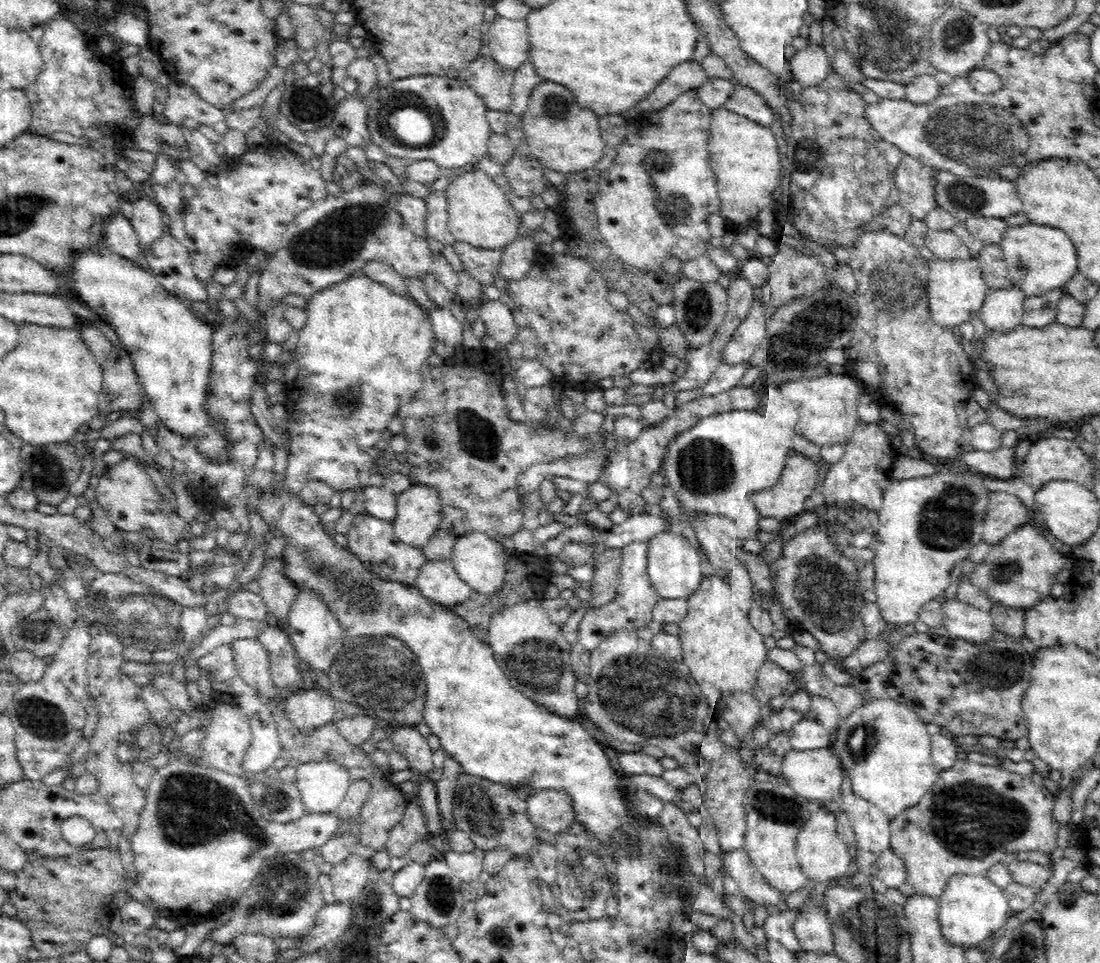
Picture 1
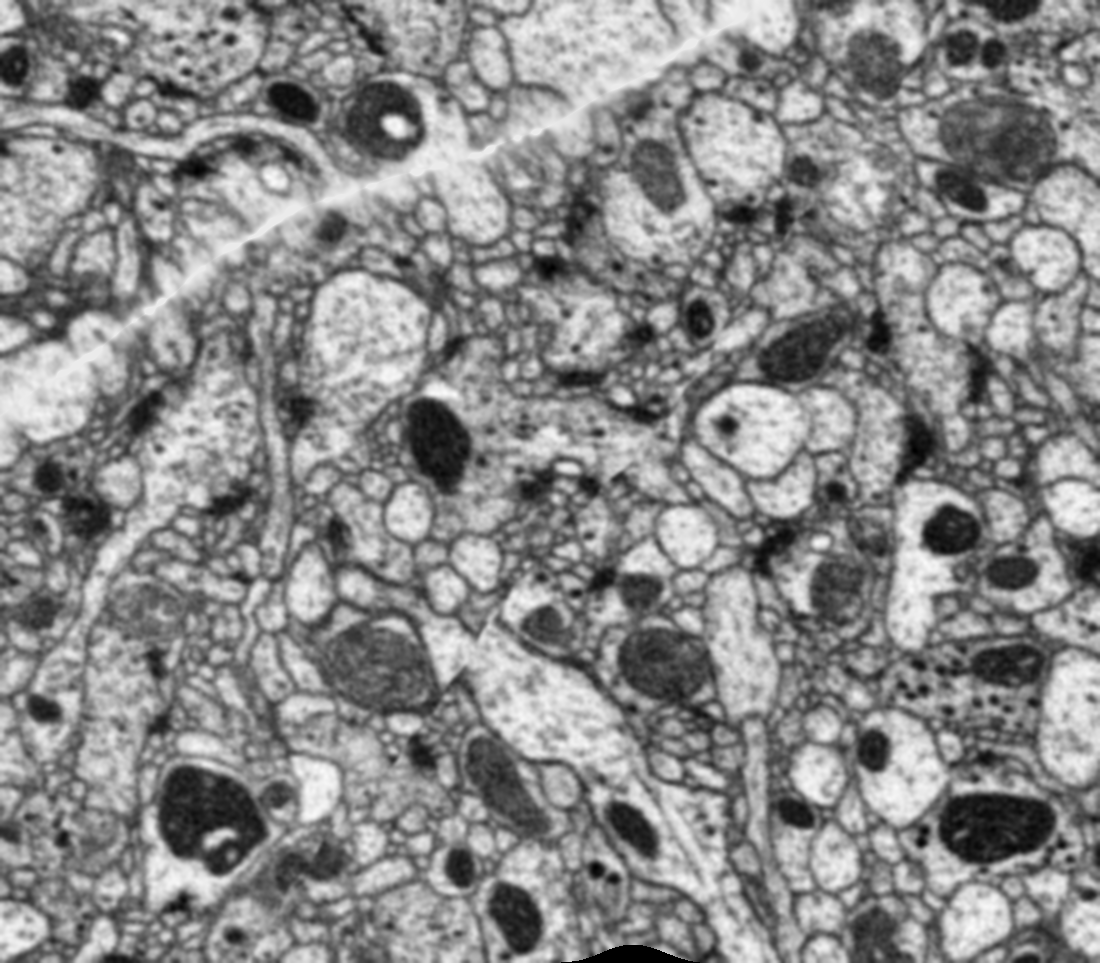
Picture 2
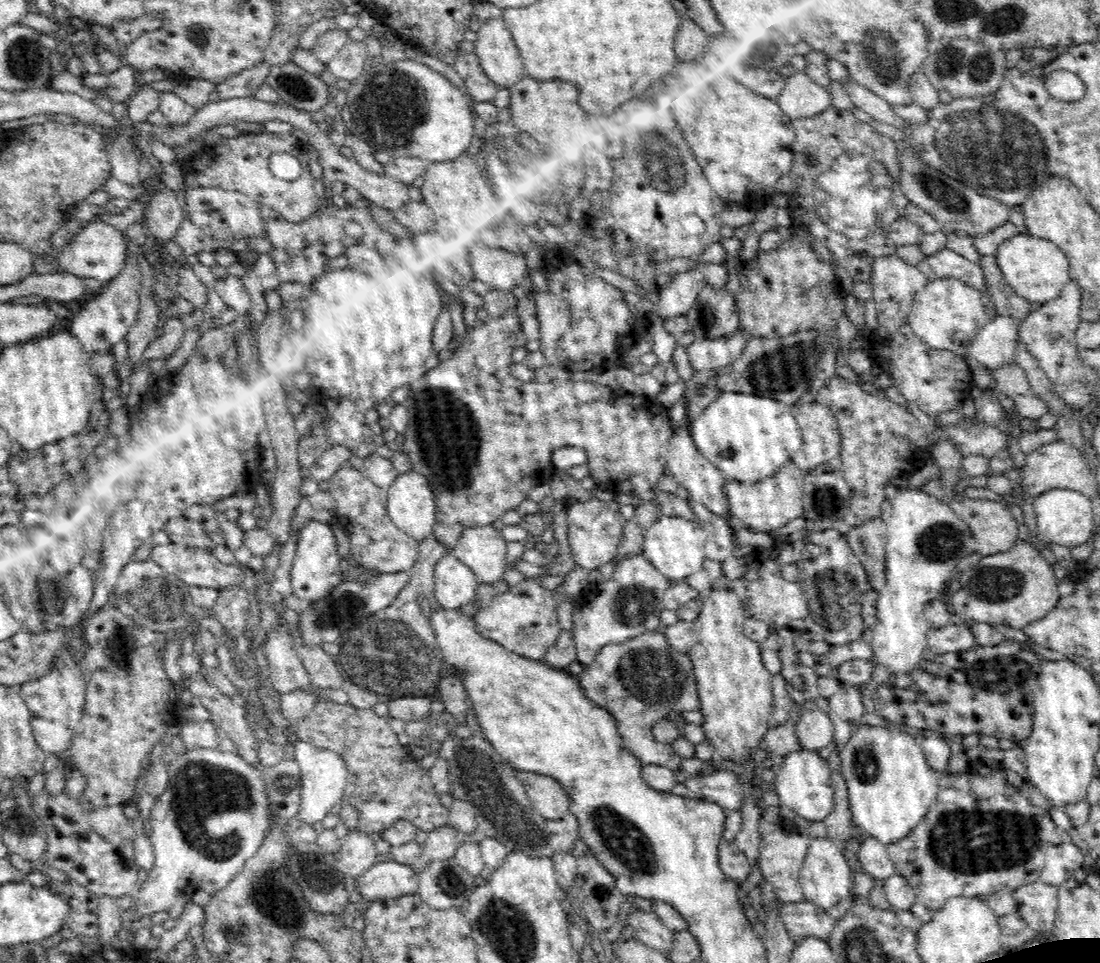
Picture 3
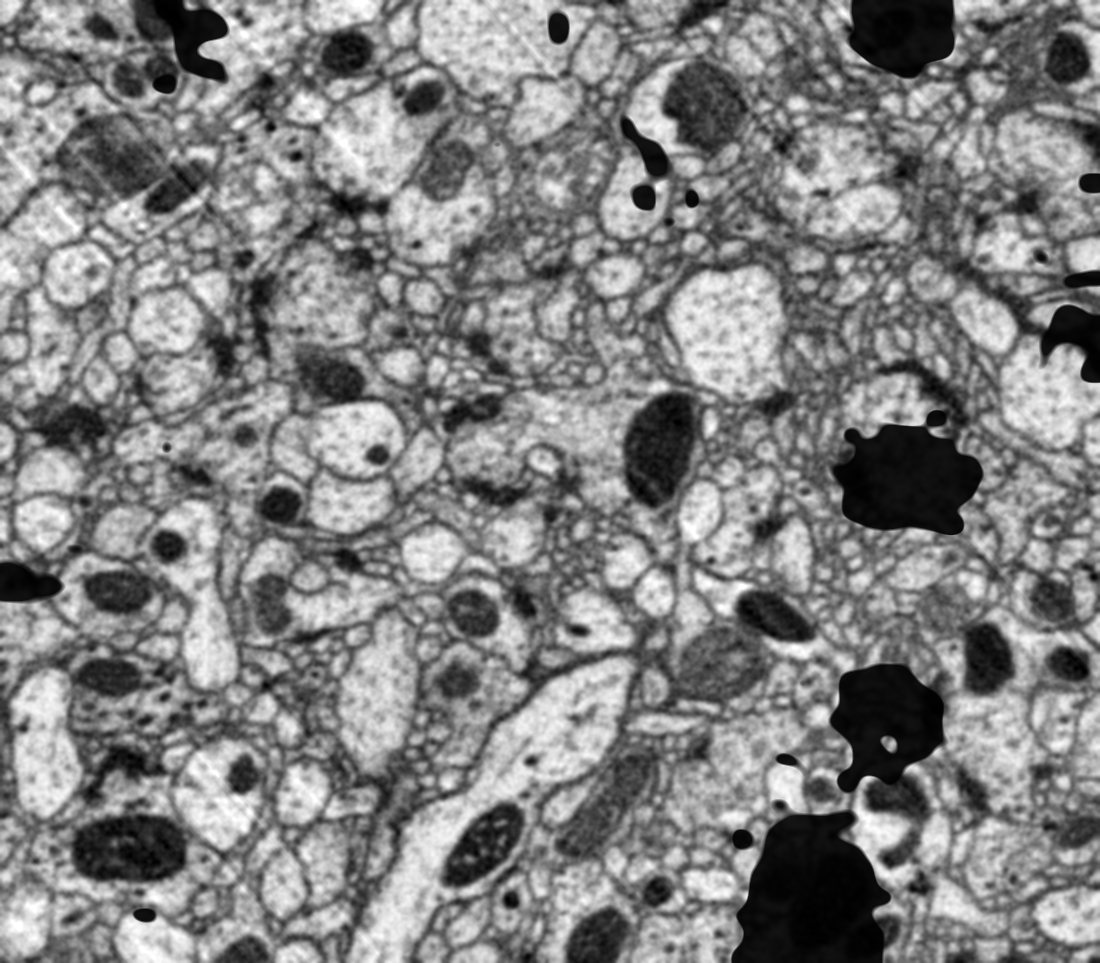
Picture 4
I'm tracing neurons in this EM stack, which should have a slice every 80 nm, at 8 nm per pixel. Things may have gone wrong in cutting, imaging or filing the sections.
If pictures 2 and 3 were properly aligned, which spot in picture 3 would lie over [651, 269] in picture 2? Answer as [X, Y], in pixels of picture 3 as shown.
[658, 257]

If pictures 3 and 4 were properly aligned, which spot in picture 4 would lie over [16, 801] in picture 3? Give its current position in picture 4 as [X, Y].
[1090, 806]

